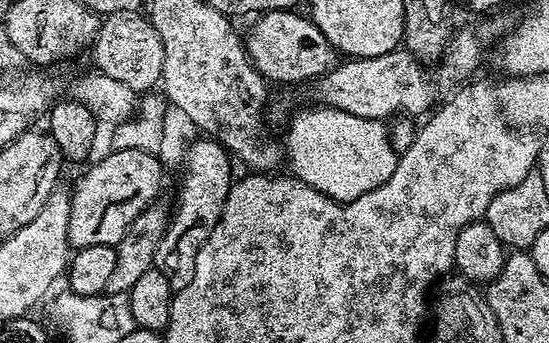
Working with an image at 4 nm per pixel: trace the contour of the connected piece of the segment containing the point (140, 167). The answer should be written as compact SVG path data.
M141 149L110 150L106 159L101 159L71 191L71 221L69 242L74 248L91 245L116 245L123 233L154 202L161 191L160 158Z

